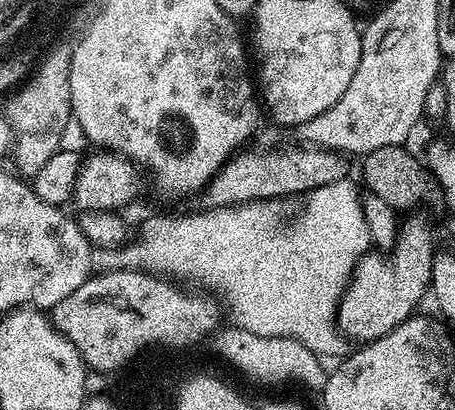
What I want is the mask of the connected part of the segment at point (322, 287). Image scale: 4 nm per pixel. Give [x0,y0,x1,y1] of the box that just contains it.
[93,177,371,357]

